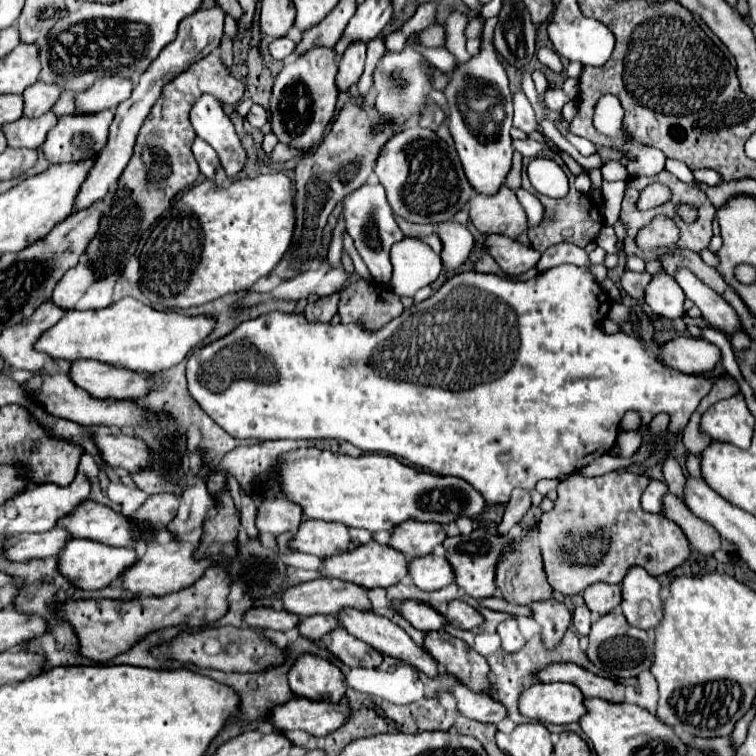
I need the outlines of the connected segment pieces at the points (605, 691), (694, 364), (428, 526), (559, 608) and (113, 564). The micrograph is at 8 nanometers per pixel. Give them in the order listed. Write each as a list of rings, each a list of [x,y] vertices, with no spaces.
[[[554,663],[548,665],[546,669],[540,669],[536,673],[538,681],[548,683],[548,681],[566,681],[576,685],[584,697],[600,697],[606,701],[624,701],[624,685],[608,679],[608,677],[600,677],[596,673],[590,673],[586,669],[582,669],[580,665],[574,663]]]
[[[678,337],[668,341],[662,347],[660,357],[664,365],[688,375],[704,375],[722,361],[722,353],[716,345],[694,337]]]
[[[404,521],[396,525],[390,537],[390,547],[398,549],[406,557],[424,557],[430,555],[436,545],[446,539],[446,533],[440,523],[420,523]]]
[[[550,597],[546,601],[536,601],[530,605],[530,609],[532,609],[532,619],[540,625],[542,645],[546,649],[554,649],[558,645],[558,641],[562,641],[570,621],[572,621],[570,609],[554,597]]]
[[[70,539],[66,543],[66,549],[58,555],[58,567],[60,567],[62,577],[70,579],[74,587],[86,589],[86,591],[94,591],[94,589],[108,587],[134,561],[136,561],[134,549],[108,547],[108,545],[102,545],[102,543],[96,543],[96,541],[86,541],[86,539]]]

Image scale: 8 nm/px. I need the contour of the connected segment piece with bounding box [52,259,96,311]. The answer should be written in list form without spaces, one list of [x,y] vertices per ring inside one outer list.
[[[82,259],[74,269],[68,269],[64,273],[62,281],[58,281],[58,285],[54,287],[54,293],[52,293],[52,303],[66,311],[74,309],[74,305],[86,293],[86,289],[94,283],[94,279],[96,277],[94,277],[90,265],[86,263],[86,259]]]

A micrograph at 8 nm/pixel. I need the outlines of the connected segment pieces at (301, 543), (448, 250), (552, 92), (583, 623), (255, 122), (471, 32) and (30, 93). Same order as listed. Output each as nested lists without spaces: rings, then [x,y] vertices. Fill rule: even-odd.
[[[306,519],[302,521],[296,535],[290,539],[288,547],[292,551],[300,551],[300,553],[308,553],[324,559],[346,551],[348,543],[350,543],[350,537],[348,537],[346,525]]]
[[[446,221],[438,223],[436,229],[440,241],[442,241],[442,267],[444,271],[456,271],[460,265],[464,265],[474,249],[474,237],[468,231],[468,227]]]
[[[546,89],[546,93],[544,93],[544,101],[546,101],[546,105],[550,107],[550,109],[554,109],[554,111],[562,111],[562,107],[570,101],[570,97],[562,91],[562,89]]]
[[[586,605],[576,607],[574,611],[574,627],[578,635],[588,635],[590,633],[590,609]]]
[[[252,105],[252,109],[250,109],[246,121],[248,121],[252,127],[260,129],[260,127],[264,127],[264,123],[268,121],[268,113],[266,113],[266,109],[260,107],[260,105]]]
[[[474,17],[471,19],[465,29],[465,36],[467,38],[478,38],[480,31],[483,29],[485,20],[481,17]]]
[[[38,81],[30,89],[26,89],[22,95],[24,97],[24,115],[40,117],[40,115],[48,113],[52,109],[52,105],[56,103],[58,95],[60,95],[58,85],[46,85],[46,83]]]

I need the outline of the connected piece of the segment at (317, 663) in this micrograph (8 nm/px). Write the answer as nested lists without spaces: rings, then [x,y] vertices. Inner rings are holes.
[[[300,655],[288,673],[288,683],[298,697],[338,703],[344,697],[346,681],[338,667],[316,655]]]

